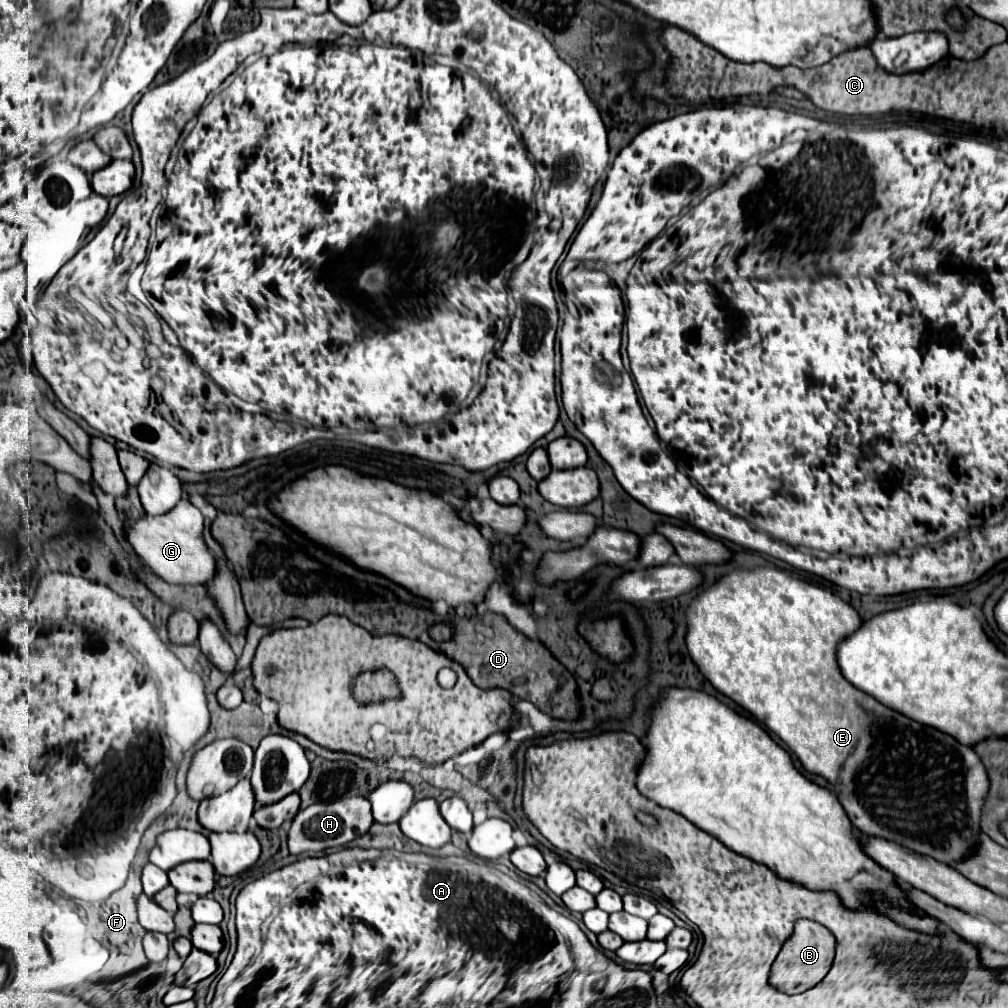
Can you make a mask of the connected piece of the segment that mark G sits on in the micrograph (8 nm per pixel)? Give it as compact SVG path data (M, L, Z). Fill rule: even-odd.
M181 497L169 513L159 517L147 517L145 513L137 521L127 523L127 541L137 557L167 583L195 585L205 583L215 575L215 557L203 541L203 515L187 497Z

